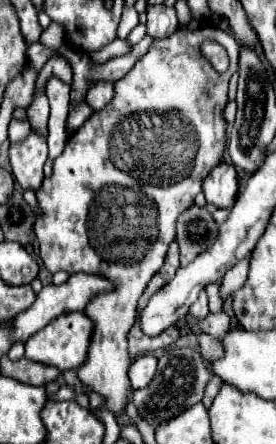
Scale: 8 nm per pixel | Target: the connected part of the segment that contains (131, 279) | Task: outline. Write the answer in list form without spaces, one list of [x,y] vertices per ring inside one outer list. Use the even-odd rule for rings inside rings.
[[[193,20],[185,30],[175,32],[165,40],[151,44],[149,52],[135,62],[135,66],[115,82],[115,96],[103,112],[95,112],[79,130],[71,134],[61,156],[55,158],[53,176],[43,182],[37,192],[43,218],[35,222],[33,230],[39,240],[41,260],[49,272],[65,270],[69,274],[101,274],[115,284],[113,292],[93,298],[85,314],[95,322],[93,342],[89,346],[87,362],[79,368],[81,382],[105,398],[103,410],[113,412],[115,418],[127,408],[131,396],[131,384],[127,368],[131,358],[127,354],[127,332],[135,324],[137,300],[143,294],[151,276],[163,266],[167,246],[175,240],[177,216],[193,204],[193,198],[201,192],[201,184],[209,170],[221,162],[227,146],[223,108],[227,104],[229,78],[237,72],[239,44],[235,38],[215,26]],[[215,40],[229,54],[229,70],[215,72],[213,66],[201,54],[201,42]],[[103,120],[113,122],[107,130],[101,128]]]

